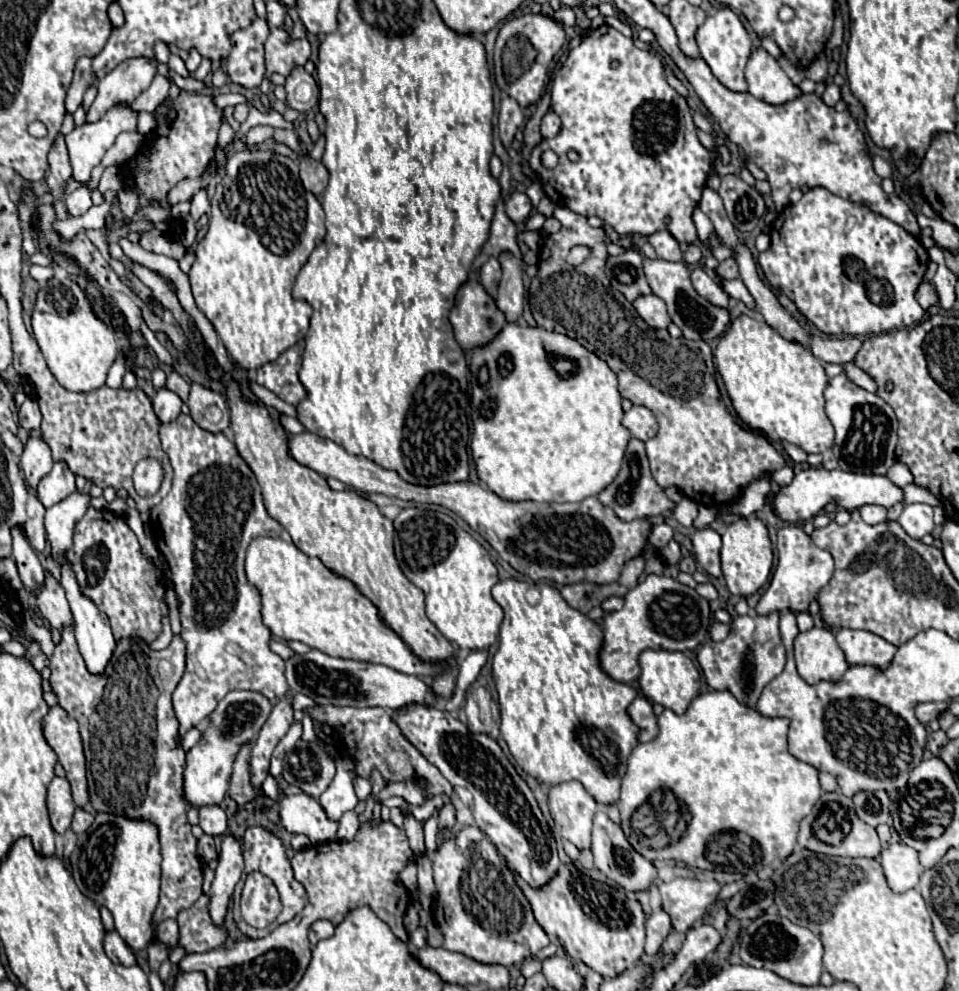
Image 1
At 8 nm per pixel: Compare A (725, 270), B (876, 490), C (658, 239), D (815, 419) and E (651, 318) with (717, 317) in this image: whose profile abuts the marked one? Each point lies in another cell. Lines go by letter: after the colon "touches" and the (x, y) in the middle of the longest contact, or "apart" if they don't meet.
A: apart
B: apart
C: touches (669, 260)
D: touches (724, 332)
E: touches (665, 305)

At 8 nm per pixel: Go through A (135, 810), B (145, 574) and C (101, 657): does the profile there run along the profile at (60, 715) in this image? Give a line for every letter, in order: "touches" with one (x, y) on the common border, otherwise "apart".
A: touches (82, 748)
B: apart
C: apart

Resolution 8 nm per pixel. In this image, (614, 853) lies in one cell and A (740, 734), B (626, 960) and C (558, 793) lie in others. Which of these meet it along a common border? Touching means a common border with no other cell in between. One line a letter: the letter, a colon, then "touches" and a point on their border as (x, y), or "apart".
A: touches (633, 847)
B: touches (625, 889)
C: touches (591, 827)

